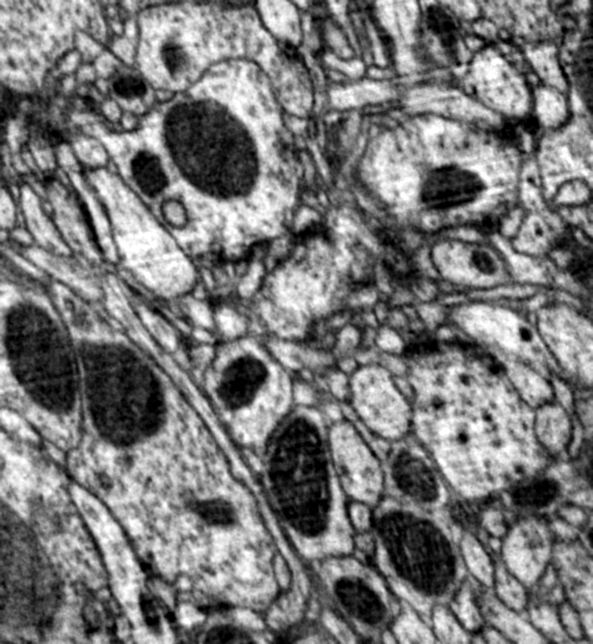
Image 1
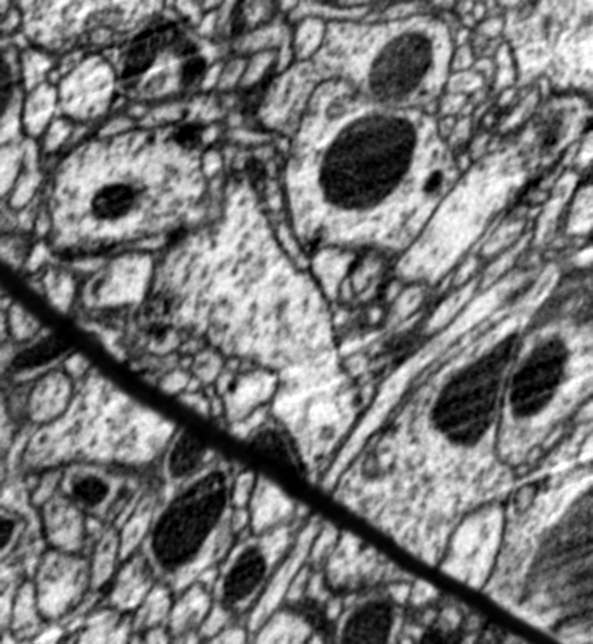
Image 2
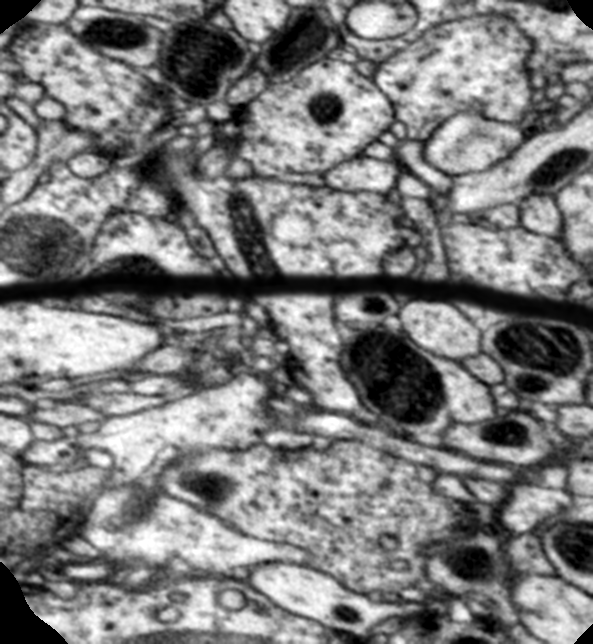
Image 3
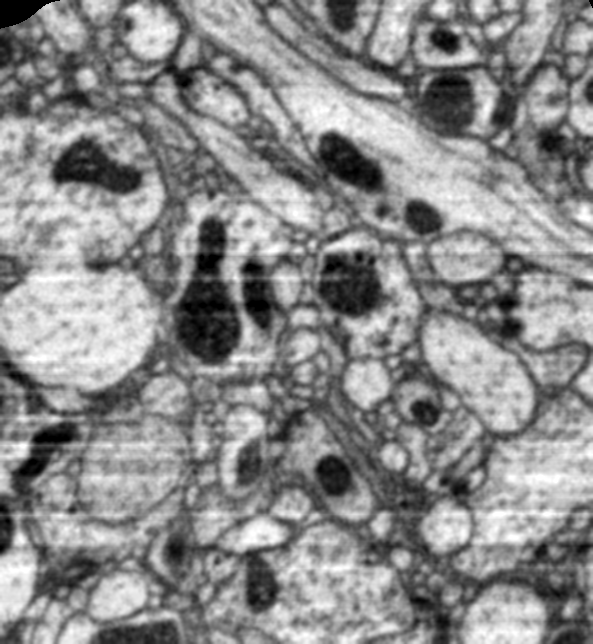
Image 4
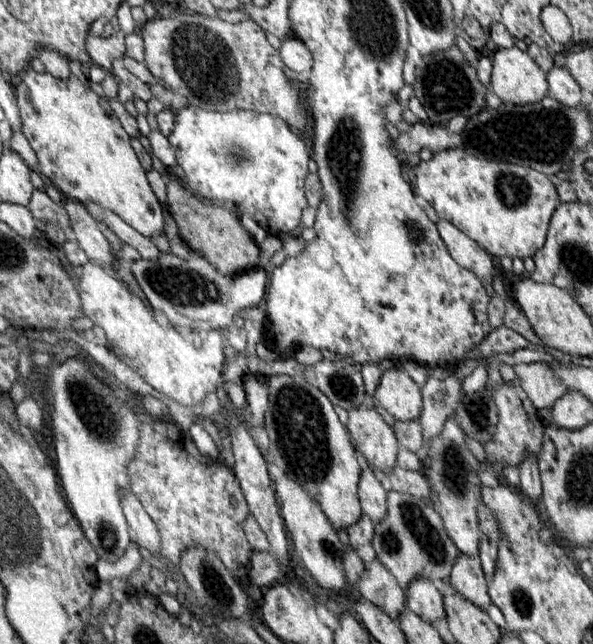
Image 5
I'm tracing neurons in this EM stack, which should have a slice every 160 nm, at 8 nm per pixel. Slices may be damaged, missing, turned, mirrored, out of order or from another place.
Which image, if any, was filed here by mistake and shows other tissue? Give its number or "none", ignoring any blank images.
4

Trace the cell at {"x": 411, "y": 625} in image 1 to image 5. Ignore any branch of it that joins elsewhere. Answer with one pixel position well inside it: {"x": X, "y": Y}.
{"x": 377, "y": 586}

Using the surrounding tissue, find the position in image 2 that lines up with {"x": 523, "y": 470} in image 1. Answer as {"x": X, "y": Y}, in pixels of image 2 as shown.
{"x": 83, "y": 451}

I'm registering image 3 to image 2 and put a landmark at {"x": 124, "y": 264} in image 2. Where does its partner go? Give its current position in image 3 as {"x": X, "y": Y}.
{"x": 349, "y": 178}

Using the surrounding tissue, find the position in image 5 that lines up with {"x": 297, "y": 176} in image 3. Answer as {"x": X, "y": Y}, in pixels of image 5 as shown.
{"x": 424, "y": 211}

